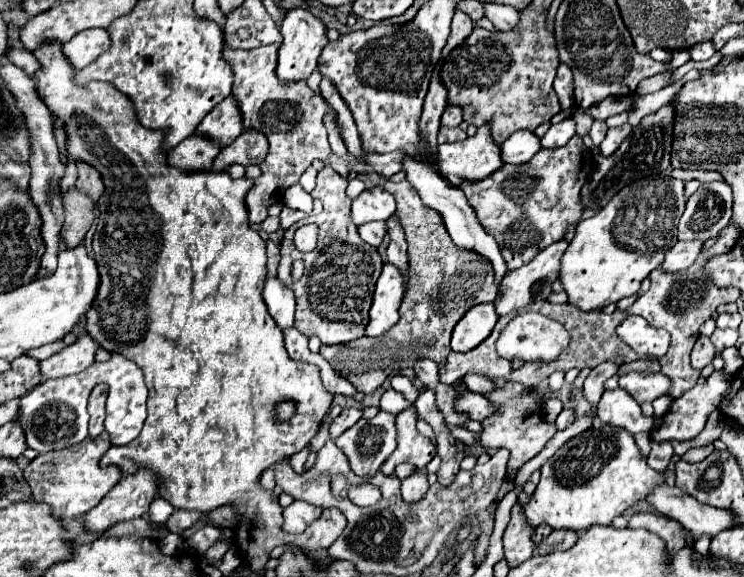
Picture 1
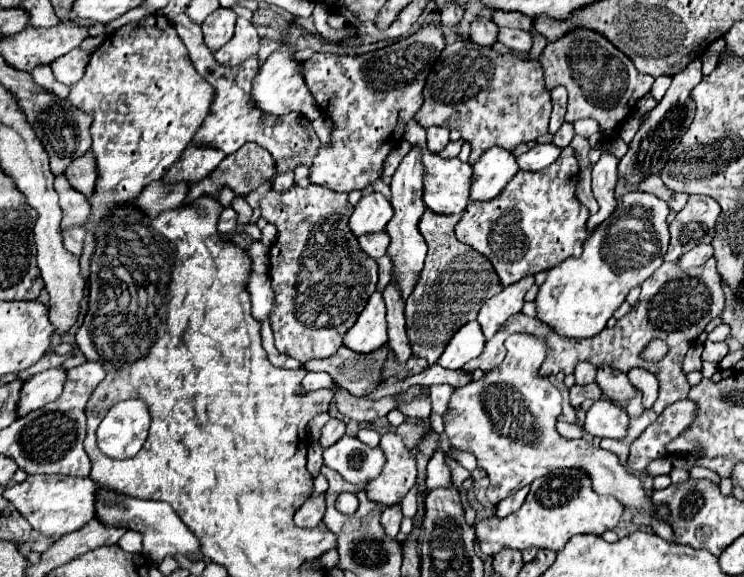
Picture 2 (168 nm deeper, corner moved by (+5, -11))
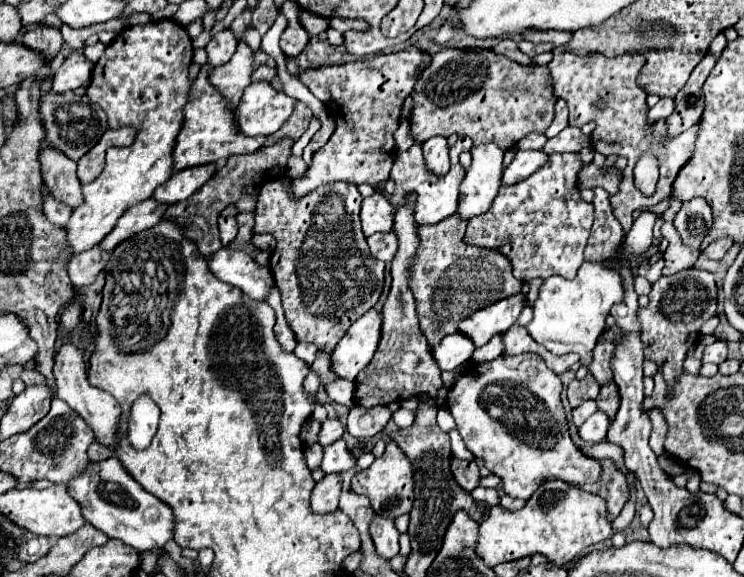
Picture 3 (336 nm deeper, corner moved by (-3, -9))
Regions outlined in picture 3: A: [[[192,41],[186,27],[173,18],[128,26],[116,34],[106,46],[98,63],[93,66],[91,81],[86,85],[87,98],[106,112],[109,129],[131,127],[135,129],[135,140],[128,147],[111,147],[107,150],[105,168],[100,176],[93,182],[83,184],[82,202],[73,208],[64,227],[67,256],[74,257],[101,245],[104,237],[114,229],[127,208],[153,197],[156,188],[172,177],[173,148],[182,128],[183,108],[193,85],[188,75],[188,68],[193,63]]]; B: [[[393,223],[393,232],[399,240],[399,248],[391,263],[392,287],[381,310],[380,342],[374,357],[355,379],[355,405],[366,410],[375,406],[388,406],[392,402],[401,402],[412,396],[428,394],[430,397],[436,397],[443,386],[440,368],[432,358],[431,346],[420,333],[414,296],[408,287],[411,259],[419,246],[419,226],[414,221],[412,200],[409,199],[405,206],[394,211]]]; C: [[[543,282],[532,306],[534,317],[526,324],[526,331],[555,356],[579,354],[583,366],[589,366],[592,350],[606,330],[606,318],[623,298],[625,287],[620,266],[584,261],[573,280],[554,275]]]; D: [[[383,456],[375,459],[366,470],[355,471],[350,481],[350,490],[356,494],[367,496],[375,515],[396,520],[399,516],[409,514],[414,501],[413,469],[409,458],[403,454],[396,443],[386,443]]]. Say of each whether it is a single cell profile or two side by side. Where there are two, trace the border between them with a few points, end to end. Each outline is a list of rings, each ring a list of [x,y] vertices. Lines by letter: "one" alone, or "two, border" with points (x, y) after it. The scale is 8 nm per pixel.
A: one
B: one
C: one
D: one

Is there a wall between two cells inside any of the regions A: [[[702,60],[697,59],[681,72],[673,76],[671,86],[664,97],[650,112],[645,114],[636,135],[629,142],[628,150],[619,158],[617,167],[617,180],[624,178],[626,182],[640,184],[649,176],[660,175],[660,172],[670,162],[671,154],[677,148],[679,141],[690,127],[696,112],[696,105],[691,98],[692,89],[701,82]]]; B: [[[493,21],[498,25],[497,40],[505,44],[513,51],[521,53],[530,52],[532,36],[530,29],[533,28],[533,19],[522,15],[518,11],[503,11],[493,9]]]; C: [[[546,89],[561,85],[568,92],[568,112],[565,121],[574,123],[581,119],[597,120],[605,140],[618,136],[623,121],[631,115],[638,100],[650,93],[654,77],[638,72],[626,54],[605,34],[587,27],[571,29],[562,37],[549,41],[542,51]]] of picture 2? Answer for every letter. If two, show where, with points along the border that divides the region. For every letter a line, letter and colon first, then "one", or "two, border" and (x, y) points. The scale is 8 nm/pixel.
A: one
B: two, border (499, 27), (504, 26), (529, 31)
C: one

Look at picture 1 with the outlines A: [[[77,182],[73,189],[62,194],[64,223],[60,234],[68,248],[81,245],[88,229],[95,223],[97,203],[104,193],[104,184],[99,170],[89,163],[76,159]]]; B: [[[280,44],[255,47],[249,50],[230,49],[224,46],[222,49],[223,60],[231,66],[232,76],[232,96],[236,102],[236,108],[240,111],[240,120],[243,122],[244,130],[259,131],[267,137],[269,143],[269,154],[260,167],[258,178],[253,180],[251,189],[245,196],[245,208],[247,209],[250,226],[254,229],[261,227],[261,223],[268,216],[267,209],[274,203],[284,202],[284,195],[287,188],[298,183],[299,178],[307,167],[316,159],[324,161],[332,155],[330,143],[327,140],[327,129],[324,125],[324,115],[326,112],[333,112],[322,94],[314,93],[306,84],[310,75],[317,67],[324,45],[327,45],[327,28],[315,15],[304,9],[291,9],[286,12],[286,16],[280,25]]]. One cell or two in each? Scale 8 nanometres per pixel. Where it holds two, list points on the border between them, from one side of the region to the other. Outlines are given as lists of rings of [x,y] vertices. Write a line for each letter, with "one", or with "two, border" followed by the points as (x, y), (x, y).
A: two, border (74, 187), (84, 192), (96, 203)
B: two, border (280, 44), (275, 53), (276, 77), (282, 83), (297, 80), (305, 83)

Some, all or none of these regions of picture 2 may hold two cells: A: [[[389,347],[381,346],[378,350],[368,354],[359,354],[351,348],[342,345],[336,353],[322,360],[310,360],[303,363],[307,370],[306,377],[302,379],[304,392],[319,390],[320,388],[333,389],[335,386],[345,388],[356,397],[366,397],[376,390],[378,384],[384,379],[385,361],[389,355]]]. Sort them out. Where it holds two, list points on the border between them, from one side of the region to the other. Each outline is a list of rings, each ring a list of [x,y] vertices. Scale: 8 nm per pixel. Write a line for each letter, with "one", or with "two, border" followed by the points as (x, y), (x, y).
A: two, border (307, 371), (323, 371), (336, 385)

